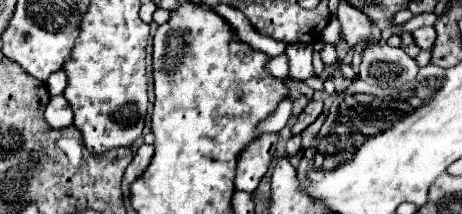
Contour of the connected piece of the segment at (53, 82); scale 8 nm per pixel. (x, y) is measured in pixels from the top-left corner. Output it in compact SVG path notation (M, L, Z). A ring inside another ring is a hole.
M64 70L54 72L54 74L52 74L52 76L46 80L46 86L48 86L50 96L62 94L62 92L64 92L64 88L66 88L66 74L64 74Z

